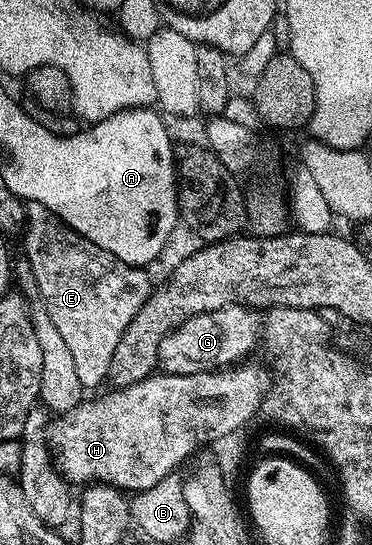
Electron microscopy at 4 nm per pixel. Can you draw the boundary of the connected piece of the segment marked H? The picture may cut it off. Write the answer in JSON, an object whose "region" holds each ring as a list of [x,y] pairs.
{"region":[[[249,362],[217,372],[209,370],[188,376],[155,372],[136,384],[111,389],[111,394],[103,398],[94,398],[91,402],[83,400],[66,414],[58,414],[48,426],[58,471],[71,484],[105,484],[116,486],[123,492],[147,490],[152,488],[152,484],[160,484],[160,480],[171,477],[177,471],[174,469],[201,442],[202,445],[208,444],[217,434],[233,430],[242,422],[250,426],[259,417],[262,402],[272,385],[272,374],[267,367],[266,371],[264,367]]]}

